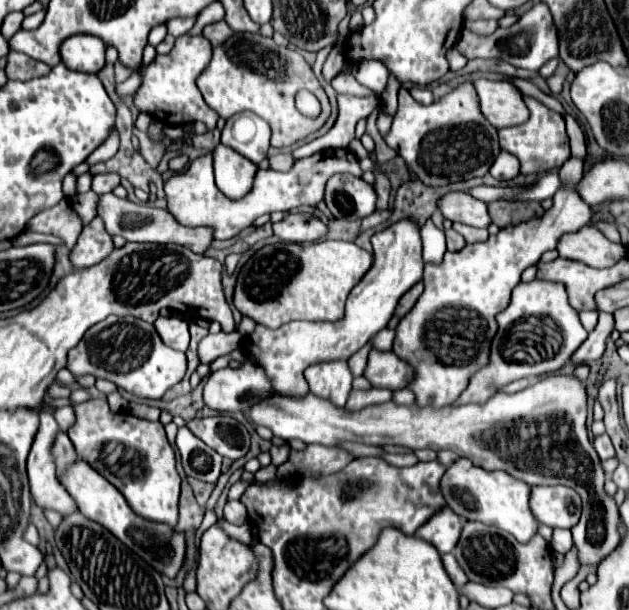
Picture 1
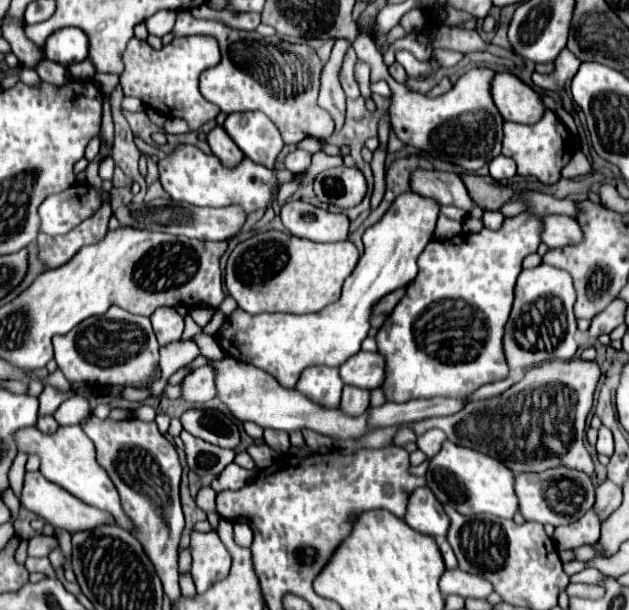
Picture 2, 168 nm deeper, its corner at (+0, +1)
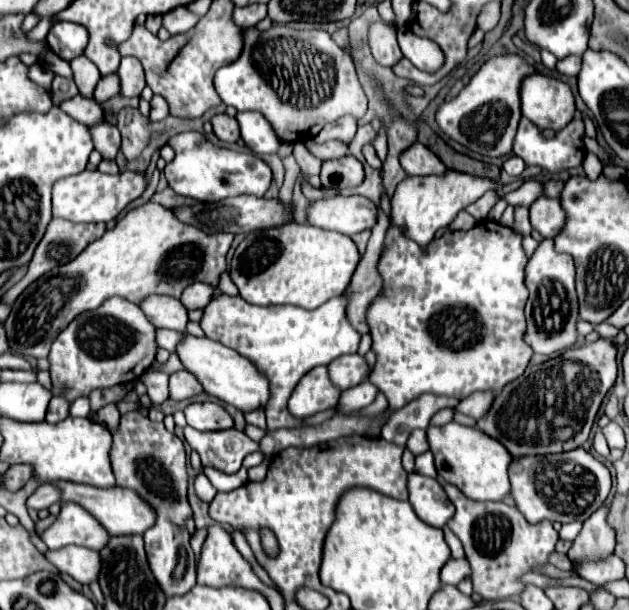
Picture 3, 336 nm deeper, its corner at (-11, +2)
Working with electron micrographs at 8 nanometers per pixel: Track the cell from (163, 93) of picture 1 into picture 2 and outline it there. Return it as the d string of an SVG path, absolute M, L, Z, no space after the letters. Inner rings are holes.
M207 35L195 37L177 37L163 49L153 49L147 41L139 41L133 37L127 45L123 55L125 71L121 75L121 85L125 97L137 97L143 101L145 107L159 111L167 119L181 117L189 123L193 131L201 129L207 121L215 119L219 109L209 103L199 91L199 75L207 69L217 65L221 59L217 41Z

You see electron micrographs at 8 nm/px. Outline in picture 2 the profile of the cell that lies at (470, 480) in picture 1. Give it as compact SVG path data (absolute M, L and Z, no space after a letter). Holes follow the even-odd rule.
M445 441L441 451L431 459L425 479L433 495L441 503L453 505L453 509L457 509L461 515L489 513L501 519L513 519L519 511L513 473L501 461L473 449L453 445L451 441Z

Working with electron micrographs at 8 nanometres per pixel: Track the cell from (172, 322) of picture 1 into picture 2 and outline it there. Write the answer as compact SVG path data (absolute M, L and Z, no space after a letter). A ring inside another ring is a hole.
M159 307L151 315L151 323L159 345L163 347L179 341L183 335L183 317L173 307Z

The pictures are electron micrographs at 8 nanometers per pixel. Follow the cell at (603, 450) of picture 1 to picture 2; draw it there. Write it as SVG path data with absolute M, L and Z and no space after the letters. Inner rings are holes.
M601 427L601 429L599 429L597 453L599 453L599 455L607 455L607 457L611 457L611 455L613 455L613 435L609 433L609 429L607 429L607 427Z

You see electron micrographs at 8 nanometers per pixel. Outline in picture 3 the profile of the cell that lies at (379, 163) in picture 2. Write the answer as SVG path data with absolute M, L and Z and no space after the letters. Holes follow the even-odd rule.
M380 210L378 222L372 228L372 236L366 246L366 252L362 254L362 258L356 266L356 272L352 274L352 280L342 294L342 296L348 296L348 320L352 320L352 326L362 334L360 348L358 348L360 356L364 356L370 350L370 344L366 344L366 338L370 338L370 336L368 336L368 326L366 326L364 318L366 318L368 304L382 290L380 276L376 276L378 272L376 272L374 260L378 260L378 256L380 256L386 228L388 228L388 216Z

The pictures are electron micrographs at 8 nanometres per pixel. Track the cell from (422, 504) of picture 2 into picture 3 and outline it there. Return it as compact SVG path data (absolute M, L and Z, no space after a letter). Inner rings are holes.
M418 472L408 474L408 500L418 518L430 526L442 528L454 516L452 502L440 482Z

